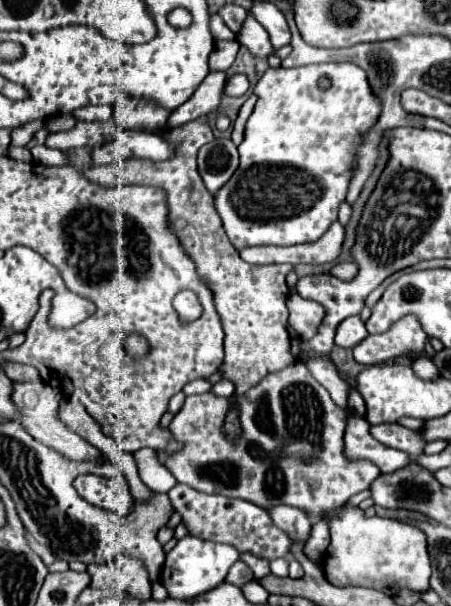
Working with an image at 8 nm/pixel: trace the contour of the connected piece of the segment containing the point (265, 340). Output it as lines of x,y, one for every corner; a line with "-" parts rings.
206,115
194,119
192,123
184,123
182,127
166,129
166,131
162,131
162,133
158,133
158,135
162,135
162,139
166,139
168,143
178,143
178,151
174,151
174,155
172,155
170,159
166,159
166,161
150,161
150,159
136,159
136,157
132,157
132,159
120,161
120,163
92,165
92,151
94,151
94,147
78,147
78,149
70,149
70,151
66,151
66,155
68,155
68,161
70,161
72,167
78,167
78,169
82,171
82,175
86,175
86,179
92,179
92,183
98,183
98,185
102,185
102,187
116,187
116,185
134,185
134,183
144,183
144,185
152,185
152,187
160,187
160,189
164,189
164,193
166,193
166,203
168,203
168,223
170,223
170,229
172,229
172,233
178,237
182,249
184,249
184,251
188,253
188,257
194,261
200,279
202,279
202,281
208,285
208,289
212,289
212,293
214,293
214,307
216,307
216,311
218,311
218,315
220,315
222,329
224,329
224,335
226,335
226,337
224,337
224,353
226,353
226,355
224,355
224,363
222,363
222,367
220,367
218,371
222,373
224,379
230,379
230,381
234,383
234,387
236,387
234,395
246,395
246,391
248,391
250,387
258,385
266,375
270,375
270,373
274,373
274,371
280,371
280,369
286,369
288,365
292,365
292,363
296,363
296,361
300,359
301,341
299,338
299,343
298,341
292,343
292,340
297,338
298,334
288,324
288,309
286,309
286,299
288,299
288,293
290,293
290,289
288,289
288,285
286,285
286,275
288,275
294,267
292,267
292,265
250,265
250,263
246,263
246,261
240,259
238,251
236,251
236,249
232,247
232,243
228,241
228,237
226,237
226,233
224,233
224,229
222,229
222,221
220,221
220,217
218,217
218,213
216,213
216,209
214,209
214,197
210,195
210,191
206,191
206,187
204,187
204,183
202,183
202,177
200,177
198,169
196,169
196,153
198,153
198,149
200,149
204,143
208,143
210,139
214,139
214,133
212,133
212,127
210,127

